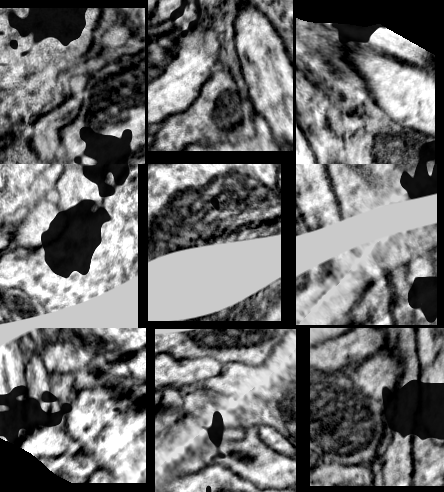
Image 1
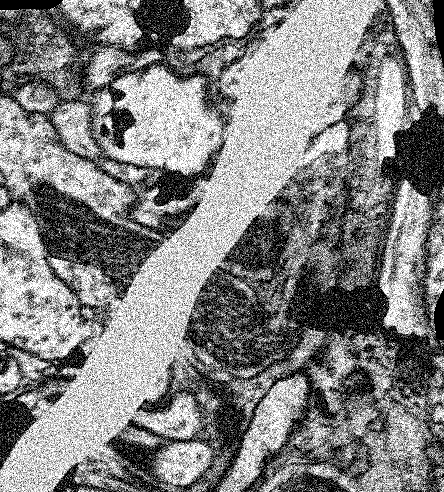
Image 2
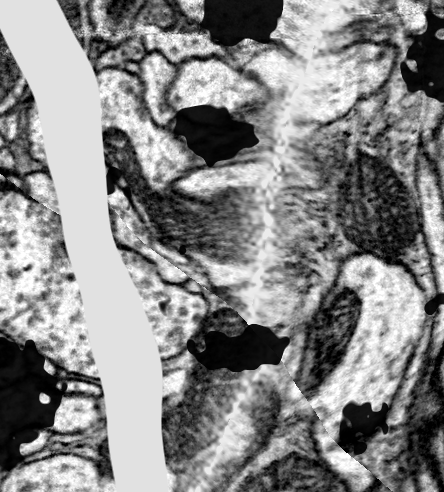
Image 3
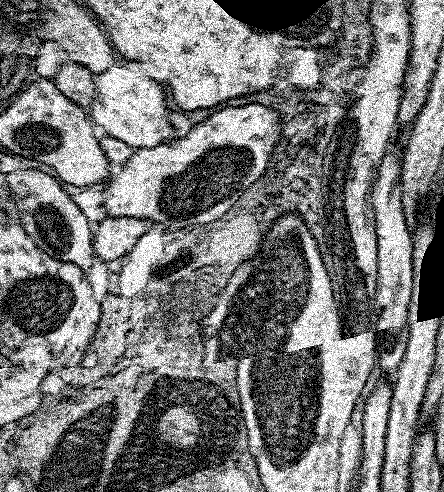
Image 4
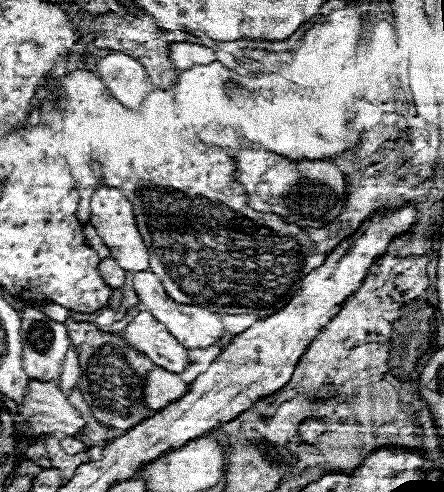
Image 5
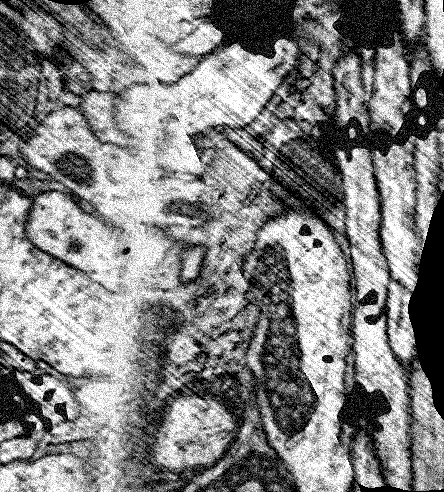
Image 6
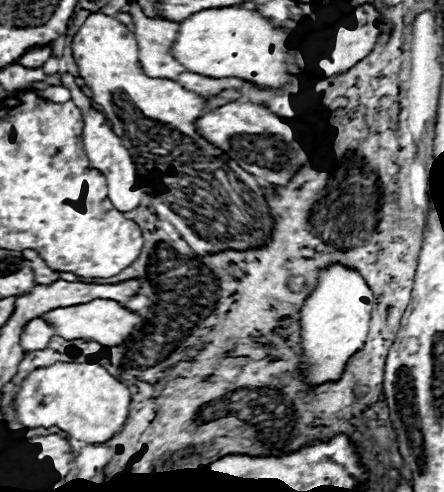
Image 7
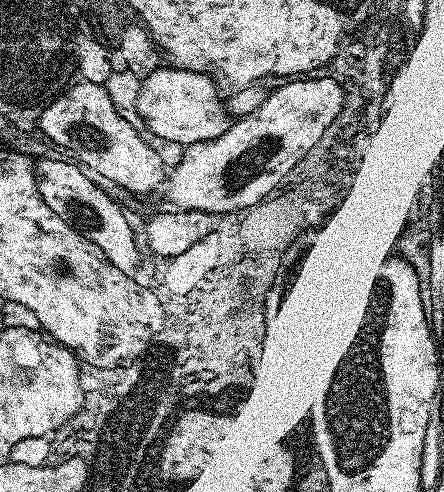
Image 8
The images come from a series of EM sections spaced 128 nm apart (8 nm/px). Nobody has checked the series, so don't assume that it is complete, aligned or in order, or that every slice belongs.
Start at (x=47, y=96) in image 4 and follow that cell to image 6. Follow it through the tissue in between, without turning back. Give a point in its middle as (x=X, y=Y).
(x=120, y=185)

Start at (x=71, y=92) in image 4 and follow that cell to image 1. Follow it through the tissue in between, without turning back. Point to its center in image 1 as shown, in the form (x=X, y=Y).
(x=78, y=190)

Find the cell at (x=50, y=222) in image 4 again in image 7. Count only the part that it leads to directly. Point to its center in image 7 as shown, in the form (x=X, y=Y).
(x=106, y=152)

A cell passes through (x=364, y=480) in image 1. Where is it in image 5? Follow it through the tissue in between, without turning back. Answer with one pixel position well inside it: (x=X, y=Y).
(x=49, y=411)

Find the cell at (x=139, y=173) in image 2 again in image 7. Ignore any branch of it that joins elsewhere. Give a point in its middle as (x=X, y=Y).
(x=200, y=85)

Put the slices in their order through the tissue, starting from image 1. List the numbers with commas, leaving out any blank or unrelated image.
1, 5, 2, 7, 3, 6, 8, 4

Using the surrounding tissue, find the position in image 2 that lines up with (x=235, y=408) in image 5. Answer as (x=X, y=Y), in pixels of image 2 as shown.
(x=269, y=466)

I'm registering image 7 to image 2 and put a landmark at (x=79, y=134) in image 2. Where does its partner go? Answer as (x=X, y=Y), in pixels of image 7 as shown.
(x=173, y=60)

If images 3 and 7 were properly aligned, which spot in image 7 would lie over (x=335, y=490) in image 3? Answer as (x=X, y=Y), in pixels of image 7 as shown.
(x=295, y=417)

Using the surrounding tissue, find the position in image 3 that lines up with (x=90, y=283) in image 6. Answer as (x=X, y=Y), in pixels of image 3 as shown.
(x=154, y=272)

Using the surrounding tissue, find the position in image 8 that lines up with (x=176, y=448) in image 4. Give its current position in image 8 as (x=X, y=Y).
(x=201, y=462)

